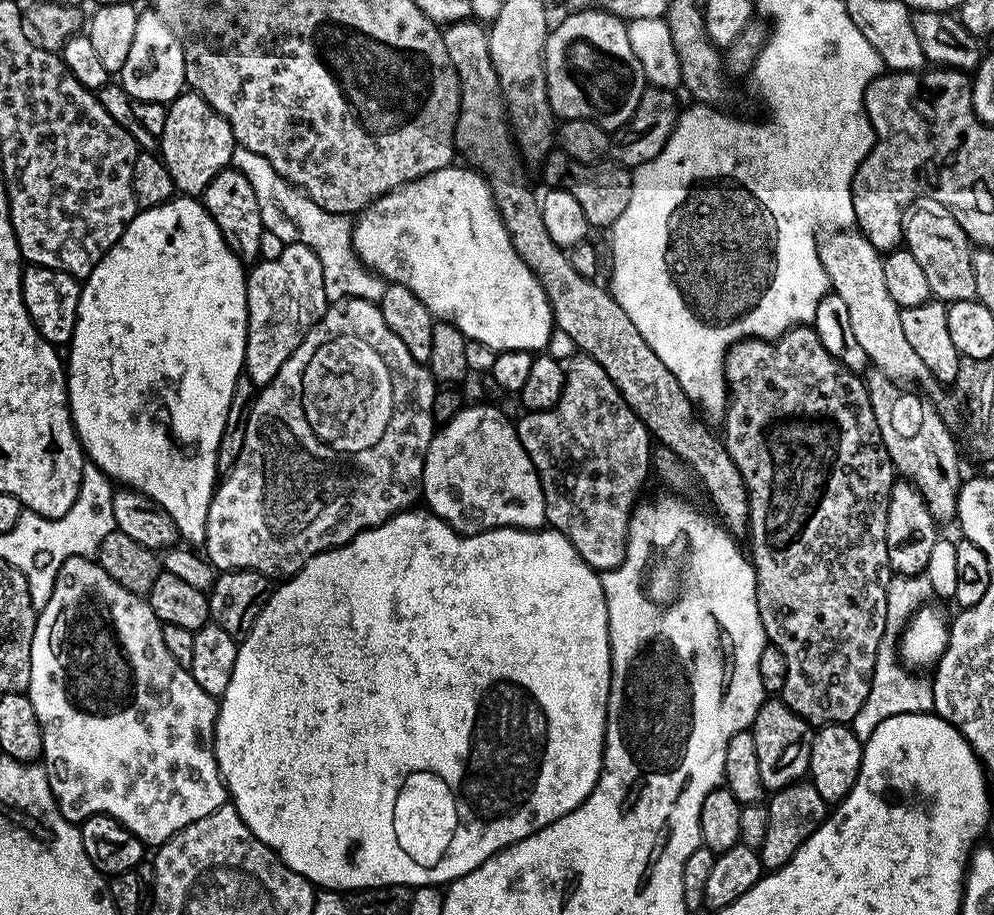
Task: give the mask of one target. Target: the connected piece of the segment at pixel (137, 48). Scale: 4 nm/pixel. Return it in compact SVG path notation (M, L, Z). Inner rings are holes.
M144 10L139 13L134 42L118 73L118 80L132 100L149 100L162 105L167 105L185 91L182 46L178 38L174 38L174 30L170 30L156 12Z

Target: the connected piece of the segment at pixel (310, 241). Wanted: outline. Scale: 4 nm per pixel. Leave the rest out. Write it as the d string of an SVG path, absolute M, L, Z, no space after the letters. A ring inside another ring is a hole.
M237 146L232 155L231 167L246 174L246 182L254 190L254 198L258 198L258 210L262 214L262 222L267 231L278 234L285 244L307 244L314 254L318 254L318 262L324 267L326 282L326 298L329 302L338 300L371 300L379 302L384 293L385 281L376 273L370 272L361 262L352 245L353 221L347 216L339 216L333 212L322 210L322 206L314 203L293 184L287 184L274 166L262 158L262 154L254 154L254 150L246 150Z

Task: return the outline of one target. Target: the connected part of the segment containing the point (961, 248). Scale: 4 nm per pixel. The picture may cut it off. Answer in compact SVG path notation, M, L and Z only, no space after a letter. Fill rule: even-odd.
M921 194L904 210L902 225L902 244L910 254L914 254L918 266L926 274L926 286L935 299L944 301L945 305L963 300L975 300L974 272L970 255L970 241L965 229L952 220L948 212L932 212L937 197Z

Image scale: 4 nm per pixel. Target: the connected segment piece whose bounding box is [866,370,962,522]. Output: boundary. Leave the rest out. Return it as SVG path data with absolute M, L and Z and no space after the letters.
M878 371L867 373L866 387L880 437L892 459L893 469L899 475L901 472L904 475L901 477L922 494L930 514L937 522L955 521L956 499L960 493L962 475L956 440L948 429L951 427L919 391L897 384Z

